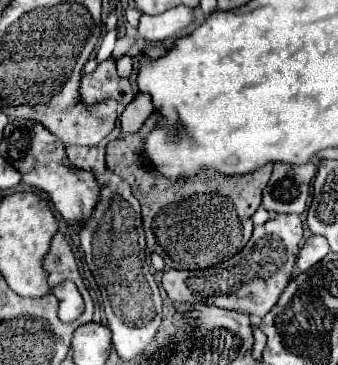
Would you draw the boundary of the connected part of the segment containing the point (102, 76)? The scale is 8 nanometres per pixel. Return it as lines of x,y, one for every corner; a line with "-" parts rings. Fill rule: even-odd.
113,57
99,63
99,67
93,73
82,78
80,93
86,105
92,104
92,100
108,98
117,99
119,103
129,103
135,97
129,79
117,75
116,61

